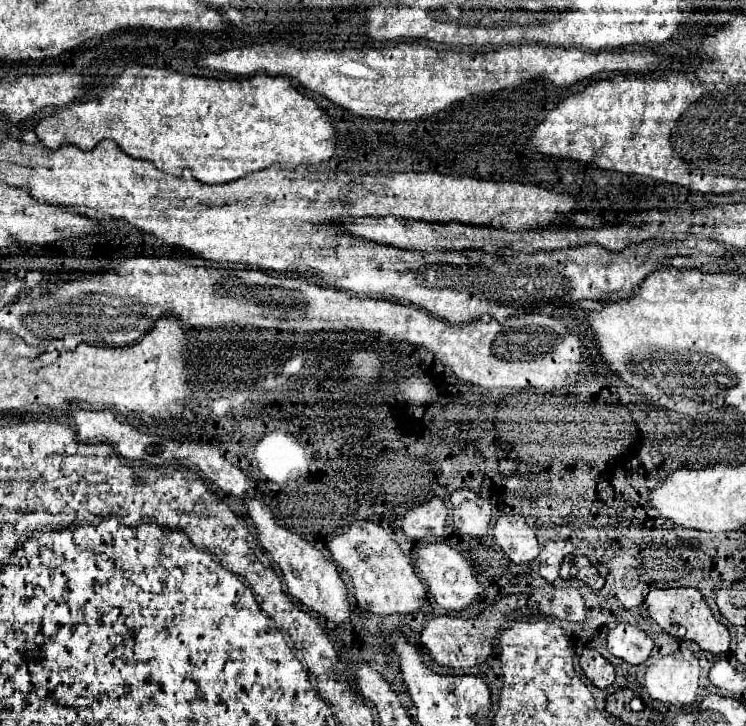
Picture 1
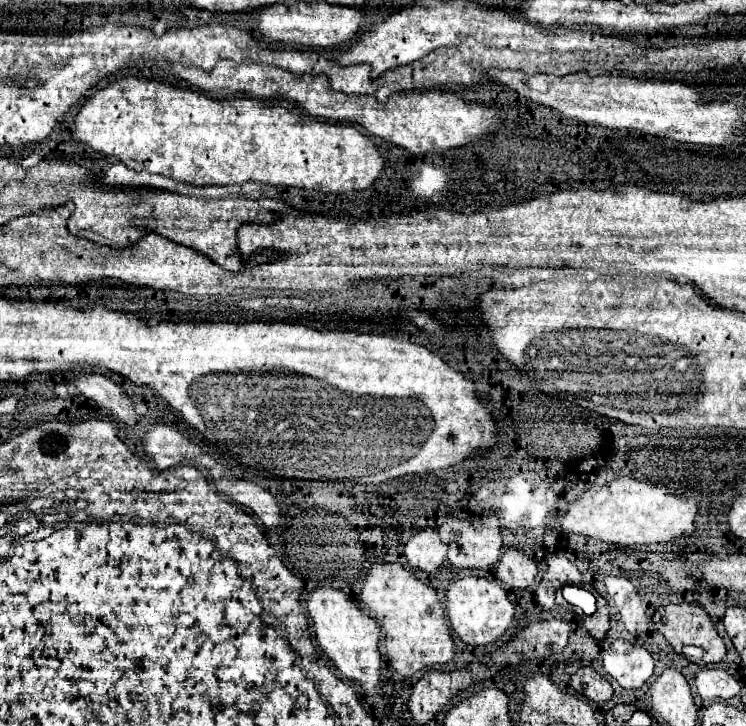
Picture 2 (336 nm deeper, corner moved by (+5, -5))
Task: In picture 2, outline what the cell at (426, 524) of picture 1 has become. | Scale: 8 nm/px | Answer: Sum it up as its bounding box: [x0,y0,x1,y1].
[404,529,448,575]

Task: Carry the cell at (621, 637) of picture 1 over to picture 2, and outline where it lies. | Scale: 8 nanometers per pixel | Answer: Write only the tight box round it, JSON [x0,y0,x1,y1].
[604,639,654,689]

